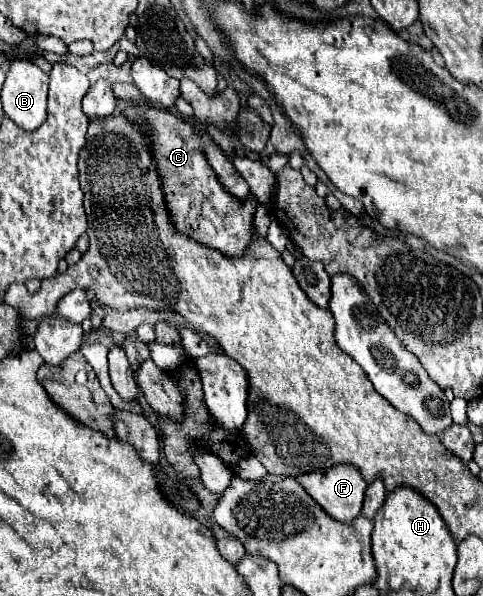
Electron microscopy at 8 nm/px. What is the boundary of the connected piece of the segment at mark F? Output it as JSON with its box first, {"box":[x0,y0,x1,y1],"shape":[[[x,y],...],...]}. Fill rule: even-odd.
{"box":[298,465,366,521],"shape":[[[336,465],[330,471],[314,471],[298,477],[300,485],[312,495],[320,507],[338,521],[352,521],[360,515],[366,481],[356,465]]]}

